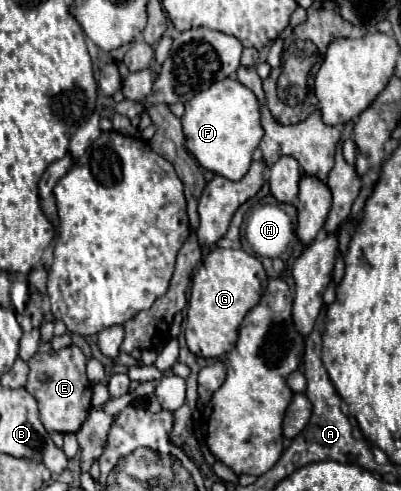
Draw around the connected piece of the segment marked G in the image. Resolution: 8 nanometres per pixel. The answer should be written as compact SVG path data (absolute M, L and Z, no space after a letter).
M215 247L199 267L193 277L185 339L193 355L205 359L225 357L237 341L237 331L251 307L261 299L267 283L267 273L261 261L243 249L223 249Z

